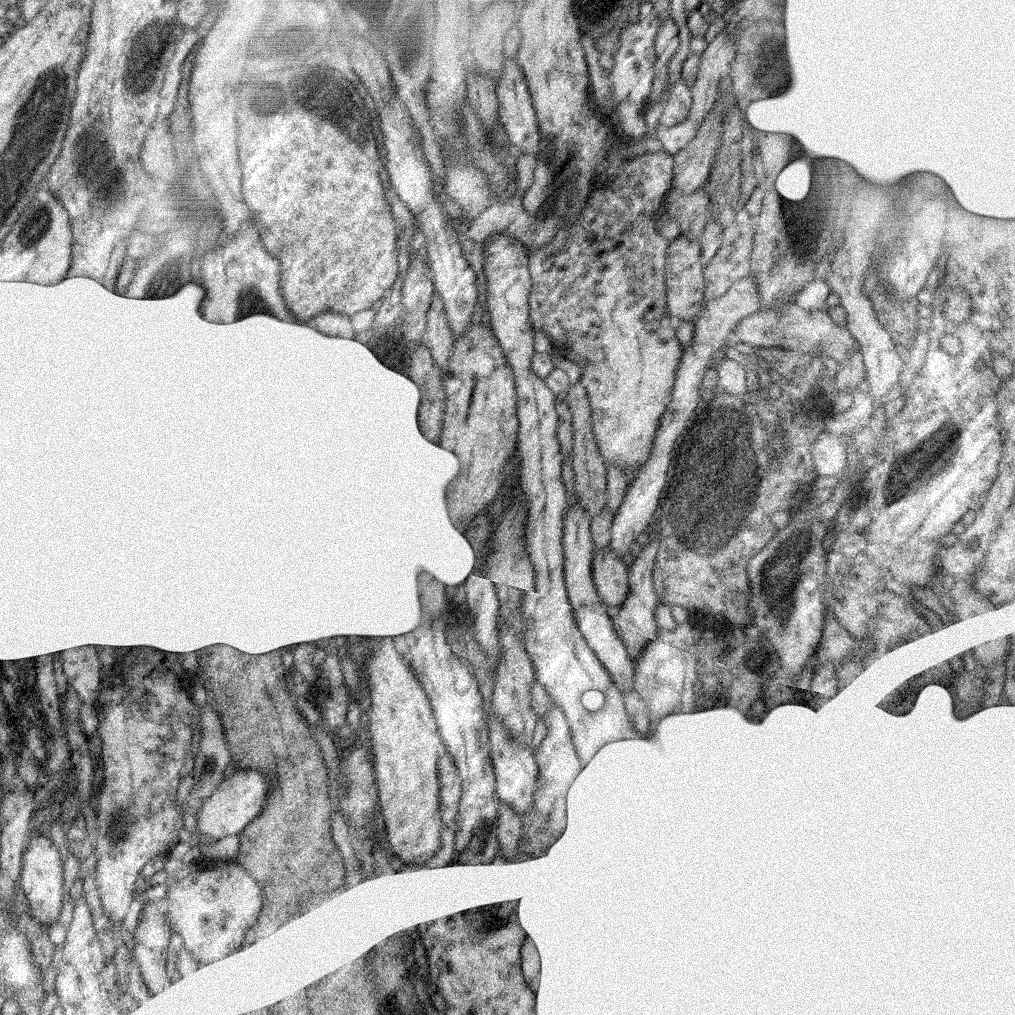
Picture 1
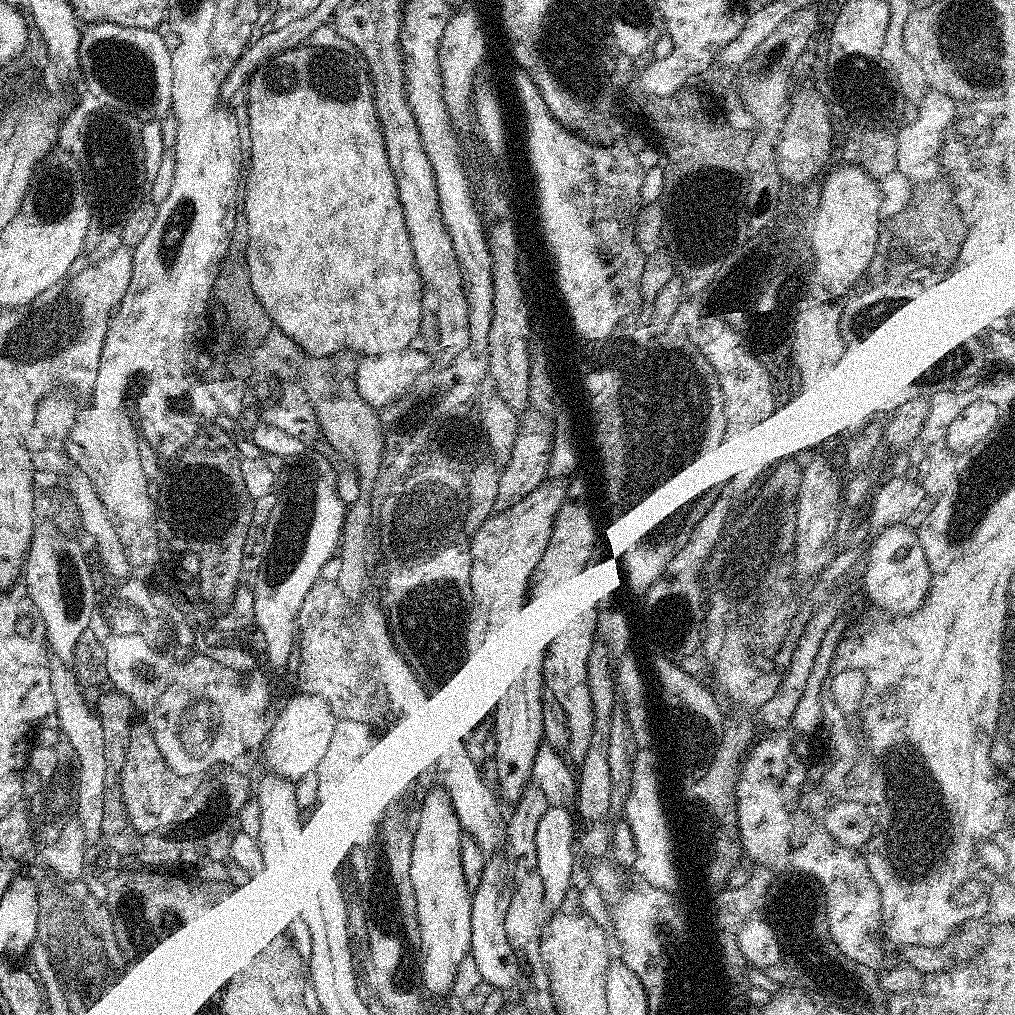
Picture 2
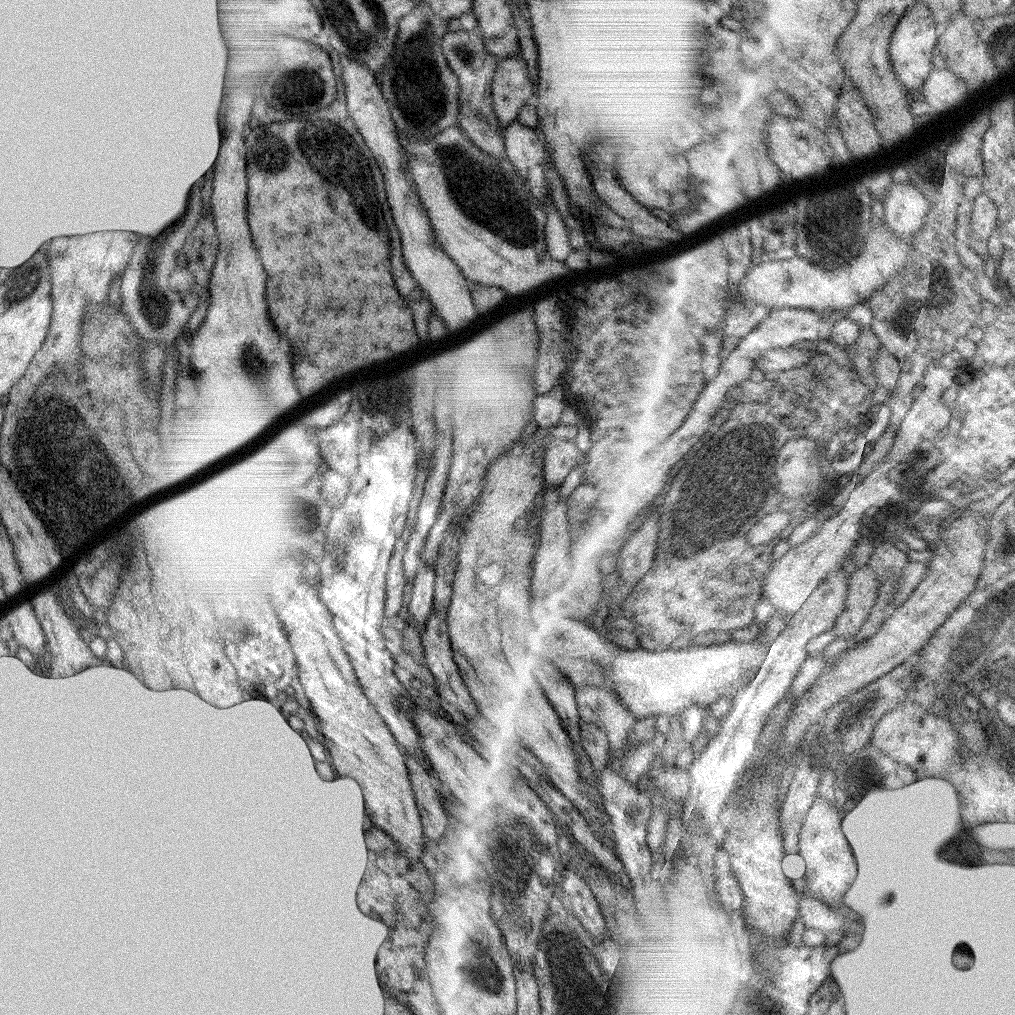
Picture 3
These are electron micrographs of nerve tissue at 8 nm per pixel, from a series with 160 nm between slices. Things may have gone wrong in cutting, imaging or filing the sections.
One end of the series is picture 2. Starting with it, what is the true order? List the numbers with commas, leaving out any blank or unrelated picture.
2, 1, 3

